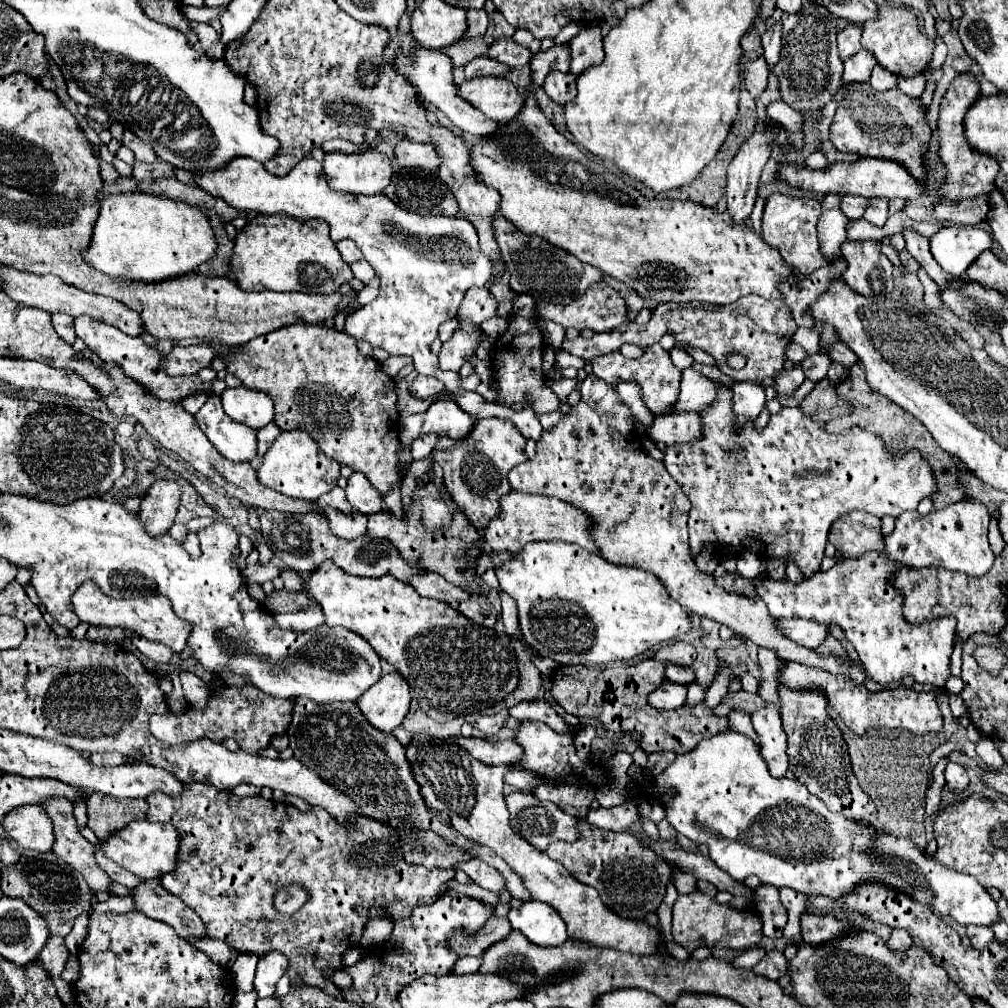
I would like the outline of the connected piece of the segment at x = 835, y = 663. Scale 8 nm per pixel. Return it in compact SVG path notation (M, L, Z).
M588 375L580 385L580 401L538 439L536 457L528 459L508 473L514 491L556 497L572 503L590 515L590 537L600 557L614 565L630 565L654 573L670 597L688 611L730 627L736 635L754 641L758 647L774 649L784 661L816 667L832 675L842 675L854 685L866 685L868 673L854 659L842 659L834 653L818 653L790 641L776 627L762 599L748 599L728 593L716 585L714 575L698 569L688 545L688 511L690 501L674 483L662 461L652 459L642 449L642 437L634 427L634 415L620 399L618 391Z

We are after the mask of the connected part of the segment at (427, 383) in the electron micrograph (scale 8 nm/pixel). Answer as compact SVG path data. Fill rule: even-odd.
M418 375L410 387L414 391L414 395L418 399L426 399L426 397L432 397L436 393L440 393L444 387L442 387L442 381L438 379L430 379L430 377L424 377L424 375Z

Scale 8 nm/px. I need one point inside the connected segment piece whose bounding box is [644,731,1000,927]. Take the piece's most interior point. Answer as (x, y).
(753, 824)

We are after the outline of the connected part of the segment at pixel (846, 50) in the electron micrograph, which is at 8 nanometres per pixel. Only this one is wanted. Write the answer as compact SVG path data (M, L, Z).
M850 23L844 27L842 33L838 33L838 55L842 61L846 61L858 51L860 51L860 27Z

